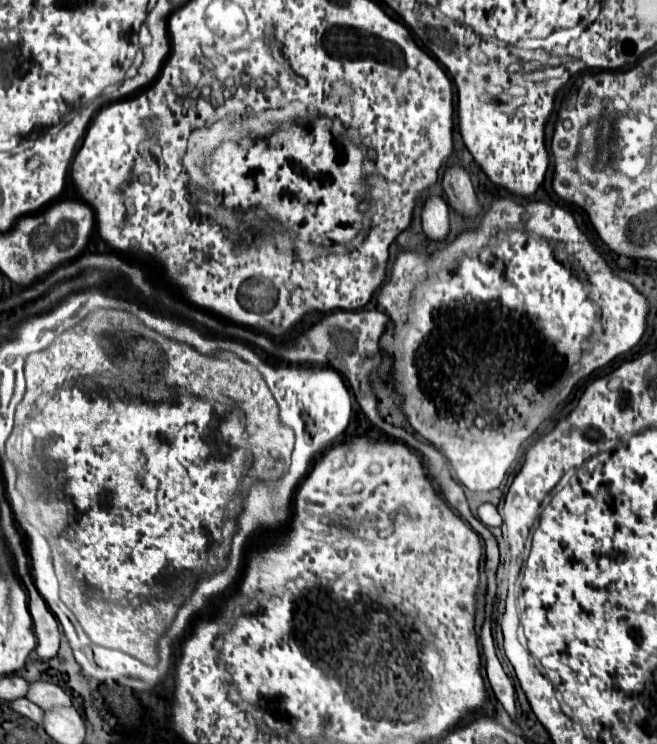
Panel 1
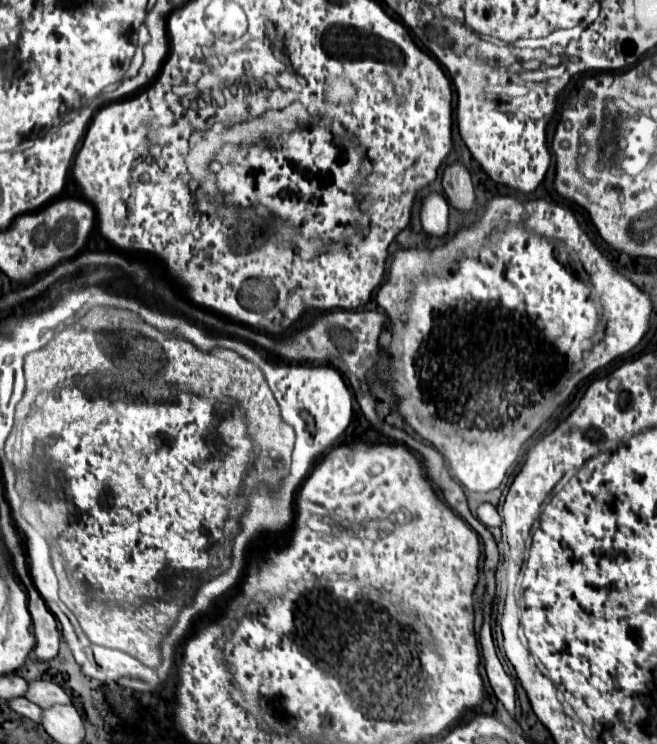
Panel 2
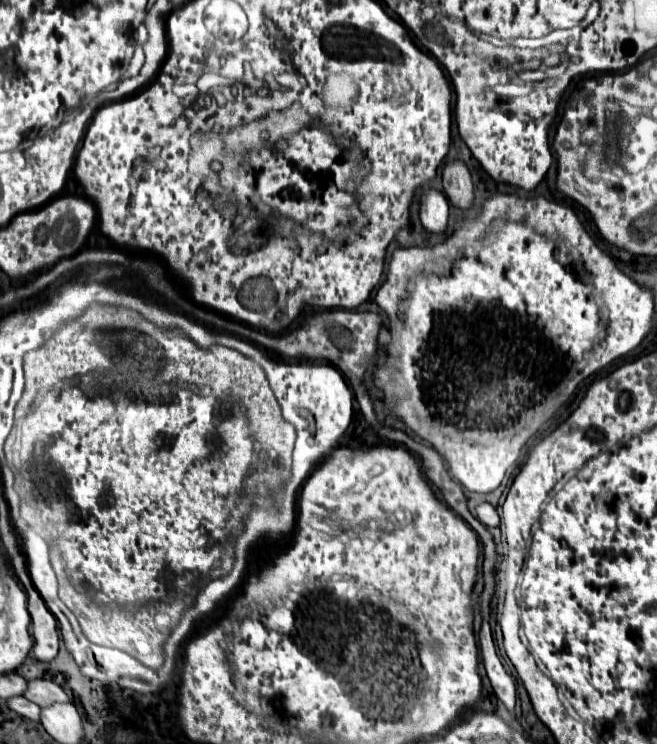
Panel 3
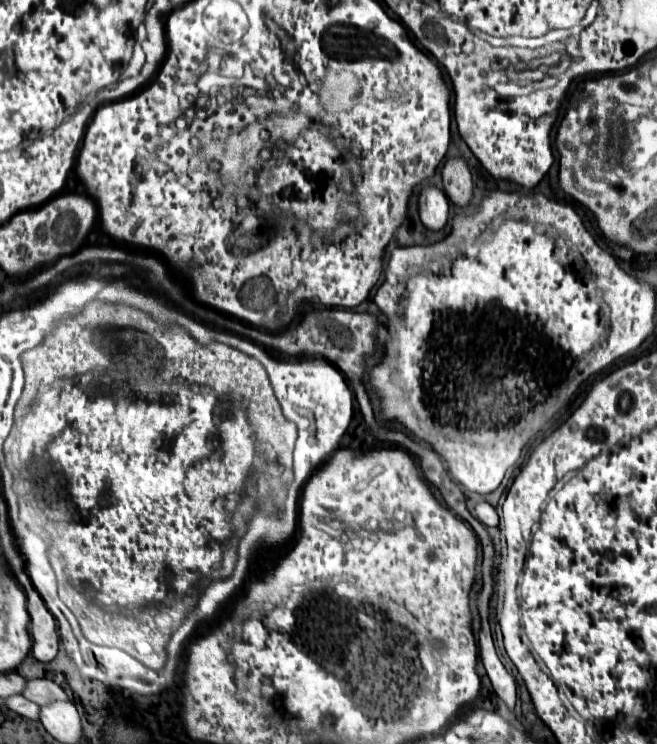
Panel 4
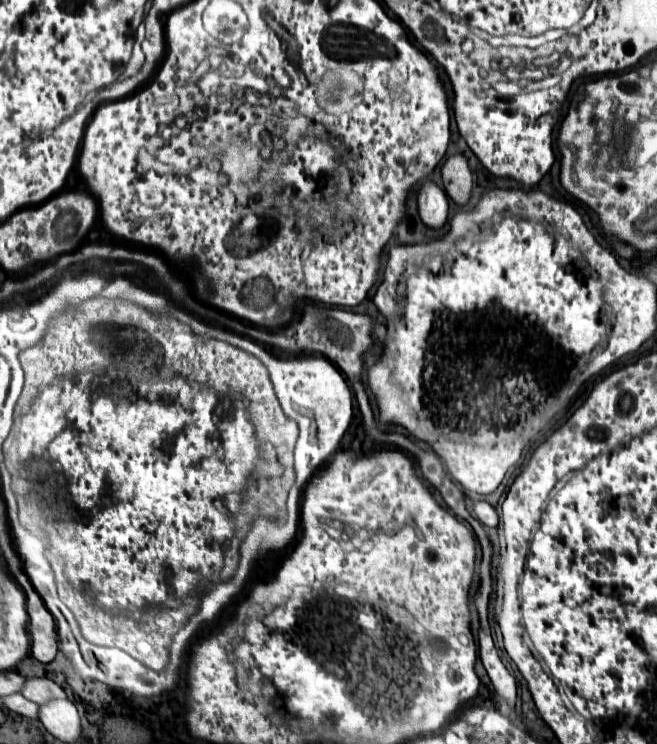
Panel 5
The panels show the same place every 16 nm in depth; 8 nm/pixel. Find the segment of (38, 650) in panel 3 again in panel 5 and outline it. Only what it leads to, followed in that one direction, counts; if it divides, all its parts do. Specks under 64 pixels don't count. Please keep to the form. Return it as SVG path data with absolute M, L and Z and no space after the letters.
M16 574L18 584L22 586L26 594L26 606L30 610L30 638L32 638L32 656L38 662L52 662L56 652L58 652L58 632L56 632L56 622L44 602L40 600L38 592L32 588L32 582L28 580L26 574Z

